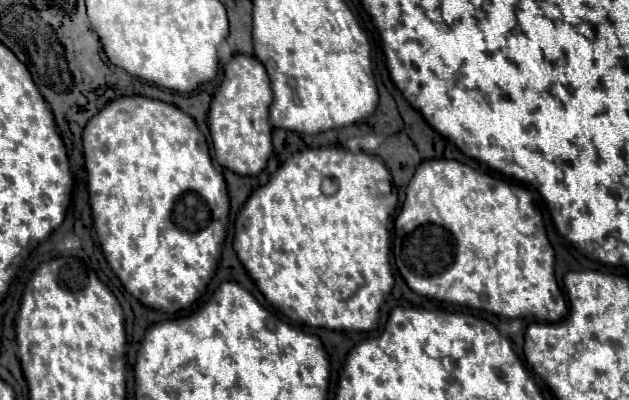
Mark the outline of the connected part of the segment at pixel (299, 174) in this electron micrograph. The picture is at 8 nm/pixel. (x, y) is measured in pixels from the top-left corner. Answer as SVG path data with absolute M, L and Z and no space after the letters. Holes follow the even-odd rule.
M330 146L330 148L304 148L300 152L296 152L294 156L290 156L280 168L278 172L258 190L254 190L250 194L250 198L246 200L246 204L242 206L238 218L236 218L236 234L234 234L234 250L240 258L240 262L244 264L244 268L248 270L248 274L252 276L252 280L256 282L256 286L260 288L260 292L264 294L264 298L278 308L284 316L288 316L294 322L302 322L308 326L316 326L316 328L328 328L328 330L374 330L376 322L378 322L378 310L380 304L384 300L384 296L392 290L394 286L394 278L390 272L389 256L391 252L390 234L393 213L398 206L397 190L390 180L390 172L388 168L374 156L366 154L366 152L350 152L338 146ZM324 178L334 178L338 182L338 192L332 196L326 196L322 192L322 180Z

